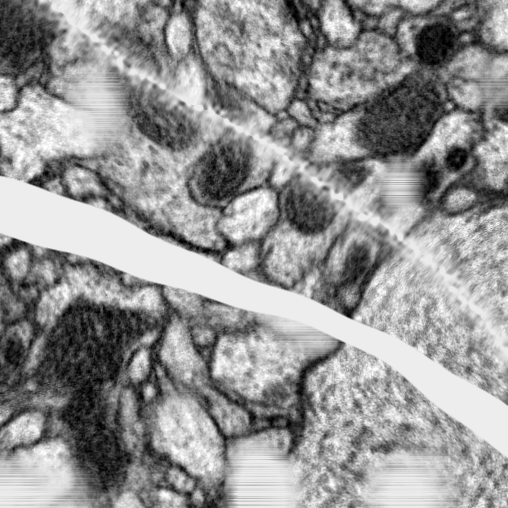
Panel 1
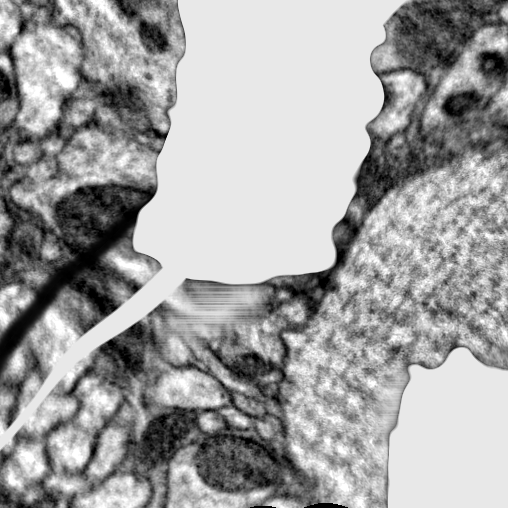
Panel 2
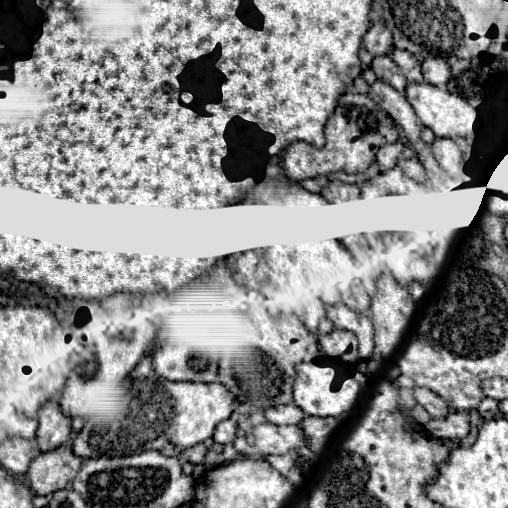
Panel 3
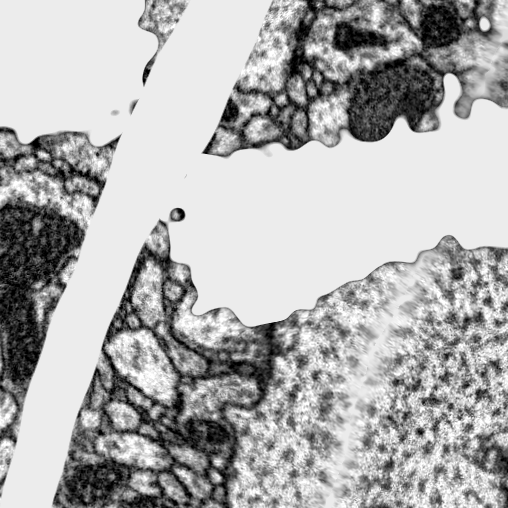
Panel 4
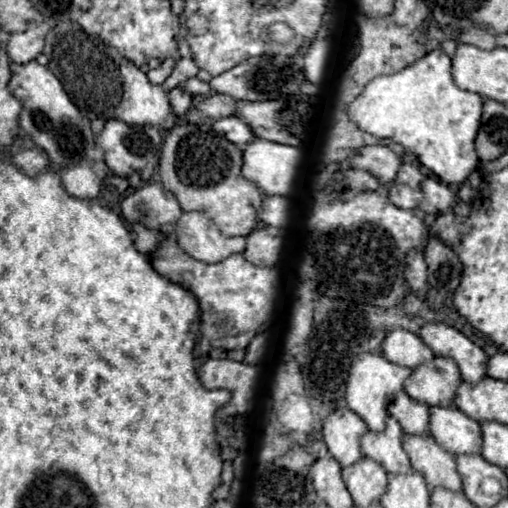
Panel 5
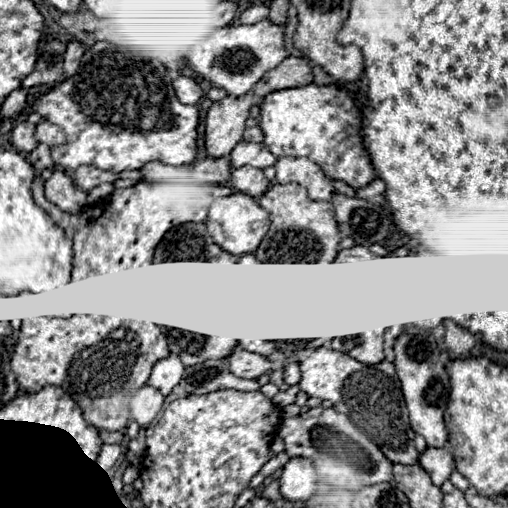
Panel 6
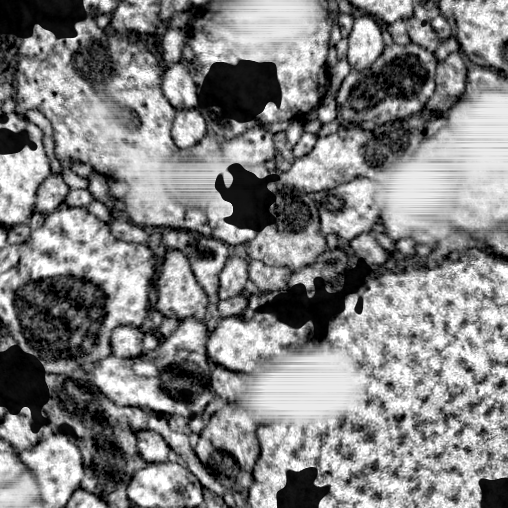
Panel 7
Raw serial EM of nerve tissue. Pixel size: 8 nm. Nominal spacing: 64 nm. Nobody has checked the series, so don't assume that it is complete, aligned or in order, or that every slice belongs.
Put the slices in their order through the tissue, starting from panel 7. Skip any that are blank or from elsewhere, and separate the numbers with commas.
7, 2, 3, 6, 4, 1, 5

